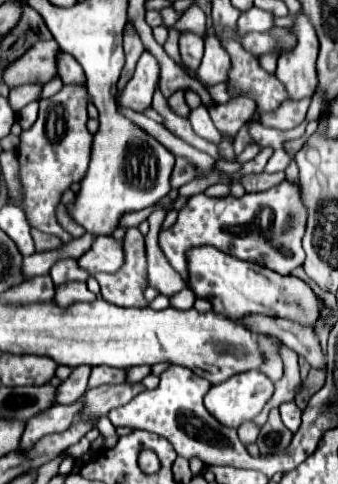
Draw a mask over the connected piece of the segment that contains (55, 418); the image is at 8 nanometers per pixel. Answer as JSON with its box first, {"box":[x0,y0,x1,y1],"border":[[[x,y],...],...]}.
{"box":[19,398,83,452],"border":[[[79,398],[75,404],[69,404],[69,406],[53,404],[51,408],[39,412],[35,418],[27,420],[27,426],[19,444],[19,452],[27,452],[27,448],[33,448],[33,444],[37,444],[37,440],[41,440],[45,434],[65,432],[79,416],[81,404],[83,404],[83,398]]]}

